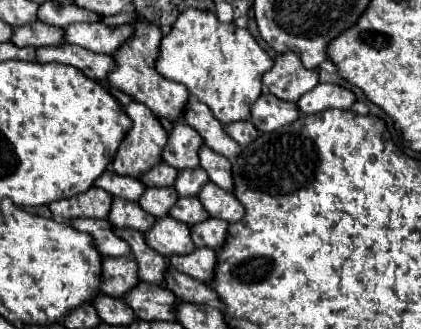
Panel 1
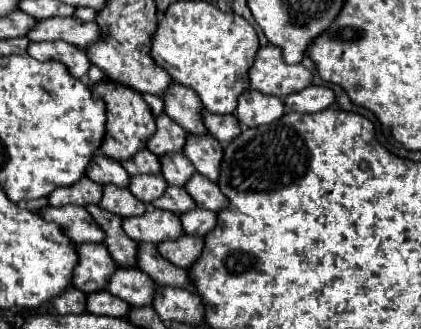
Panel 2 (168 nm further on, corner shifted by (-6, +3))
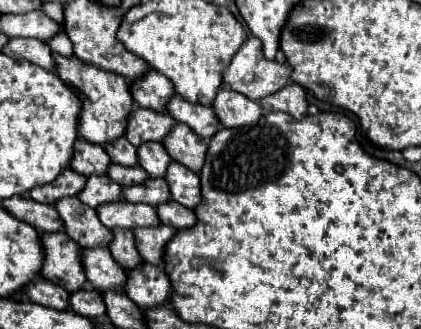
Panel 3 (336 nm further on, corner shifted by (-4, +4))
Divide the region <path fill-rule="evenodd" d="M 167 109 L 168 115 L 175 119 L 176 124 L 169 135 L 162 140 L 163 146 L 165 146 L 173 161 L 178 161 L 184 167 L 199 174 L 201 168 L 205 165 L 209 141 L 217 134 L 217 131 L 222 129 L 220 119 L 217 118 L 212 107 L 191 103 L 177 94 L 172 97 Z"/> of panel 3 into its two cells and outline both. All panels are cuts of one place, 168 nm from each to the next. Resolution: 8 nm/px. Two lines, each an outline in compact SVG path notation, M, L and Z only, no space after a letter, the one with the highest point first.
M174 95L167 105L168 115L176 122L185 123L194 133L205 140L212 140L217 131L222 129L220 119L217 118L212 107L205 107L182 99Z
M176 122L162 143L173 161L178 161L194 173L201 172L210 142L194 133L191 127Z

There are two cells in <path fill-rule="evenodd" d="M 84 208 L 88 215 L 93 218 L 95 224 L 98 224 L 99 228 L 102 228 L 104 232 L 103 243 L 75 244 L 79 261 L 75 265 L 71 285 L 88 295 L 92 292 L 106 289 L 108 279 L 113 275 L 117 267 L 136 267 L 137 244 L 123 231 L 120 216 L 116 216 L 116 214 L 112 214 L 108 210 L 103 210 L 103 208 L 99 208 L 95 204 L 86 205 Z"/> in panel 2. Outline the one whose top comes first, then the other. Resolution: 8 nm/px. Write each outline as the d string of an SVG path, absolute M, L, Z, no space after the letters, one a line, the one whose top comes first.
M95 204L86 205L84 208L95 224L103 229L103 243L118 267L136 267L137 244L123 231L121 217Z
M105 243L75 244L79 261L75 265L71 285L86 295L106 289L108 279L118 267L111 259Z

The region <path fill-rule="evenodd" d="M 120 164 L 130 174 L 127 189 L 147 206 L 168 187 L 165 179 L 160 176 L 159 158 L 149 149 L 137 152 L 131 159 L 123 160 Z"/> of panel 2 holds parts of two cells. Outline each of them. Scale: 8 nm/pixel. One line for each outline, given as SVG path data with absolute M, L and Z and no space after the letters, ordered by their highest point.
M149 149L137 152L131 159L120 163L130 176L135 175L160 175L160 160Z
M160 175L130 176L127 185L127 189L130 190L131 194L147 206L151 205L151 202L157 197L160 197L167 187L167 182Z

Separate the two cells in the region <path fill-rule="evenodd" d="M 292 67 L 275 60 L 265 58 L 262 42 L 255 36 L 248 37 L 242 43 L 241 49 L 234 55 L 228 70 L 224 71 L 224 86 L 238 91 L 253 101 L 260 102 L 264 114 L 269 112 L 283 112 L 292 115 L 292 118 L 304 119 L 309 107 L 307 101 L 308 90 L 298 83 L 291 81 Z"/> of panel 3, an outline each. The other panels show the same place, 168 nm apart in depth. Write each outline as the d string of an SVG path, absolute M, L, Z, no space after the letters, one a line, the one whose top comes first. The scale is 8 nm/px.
M255 36L248 37L245 43L242 43L241 49L234 55L232 63L228 70L224 71L224 86L238 91L249 97L253 101L260 102L264 97L268 97L282 87L285 87L291 81L292 67L289 64L281 64L275 60L265 58L263 54L262 42Z
M290 81L280 91L261 99L261 108L264 114L283 112L292 115L292 118L304 119L308 115L307 107L310 105L307 101L307 92L308 90L304 89L303 86Z

